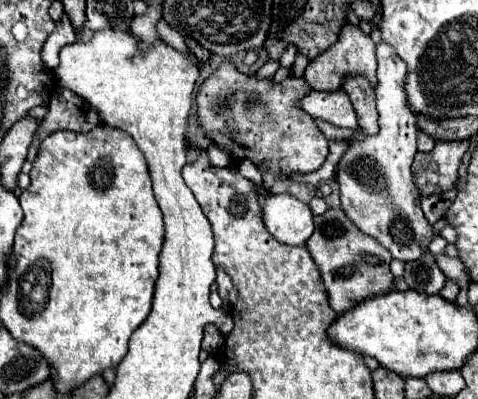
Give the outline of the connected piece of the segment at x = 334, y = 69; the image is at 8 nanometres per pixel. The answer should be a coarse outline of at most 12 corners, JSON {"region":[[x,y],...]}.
{"region":[[343,23],[337,43],[307,65],[305,81],[337,91],[347,75],[375,85],[373,39]]}

